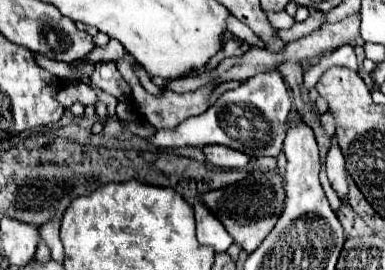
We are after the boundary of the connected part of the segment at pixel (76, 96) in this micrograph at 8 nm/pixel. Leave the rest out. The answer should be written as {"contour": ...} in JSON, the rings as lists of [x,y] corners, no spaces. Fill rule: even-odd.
{"contour":[[[73,82],[73,84],[69,84],[67,88],[61,88],[59,94],[57,94],[57,100],[59,100],[65,108],[69,108],[69,106],[75,104],[75,102],[81,102],[83,106],[95,106],[95,104],[99,102],[95,90],[89,88],[87,84],[83,84],[83,82]]]}

